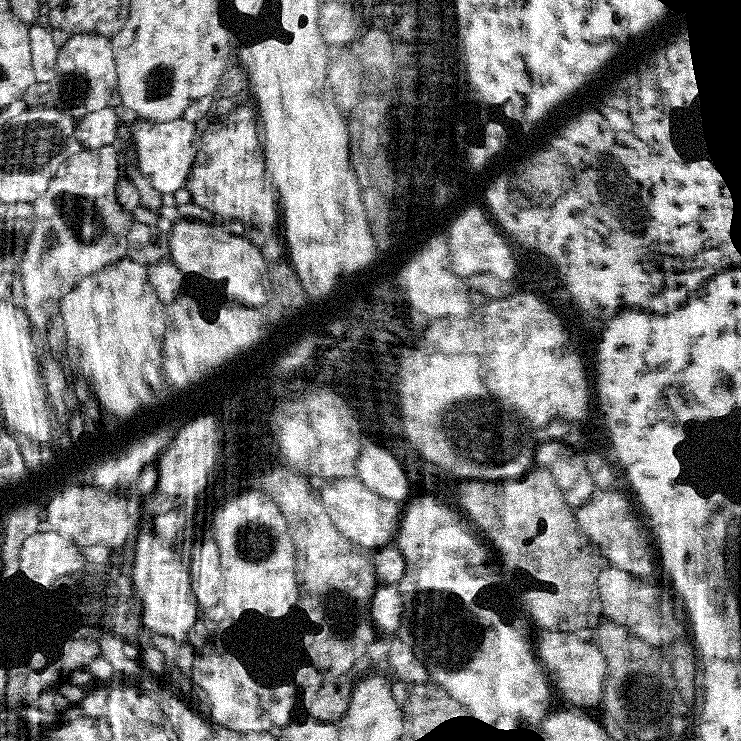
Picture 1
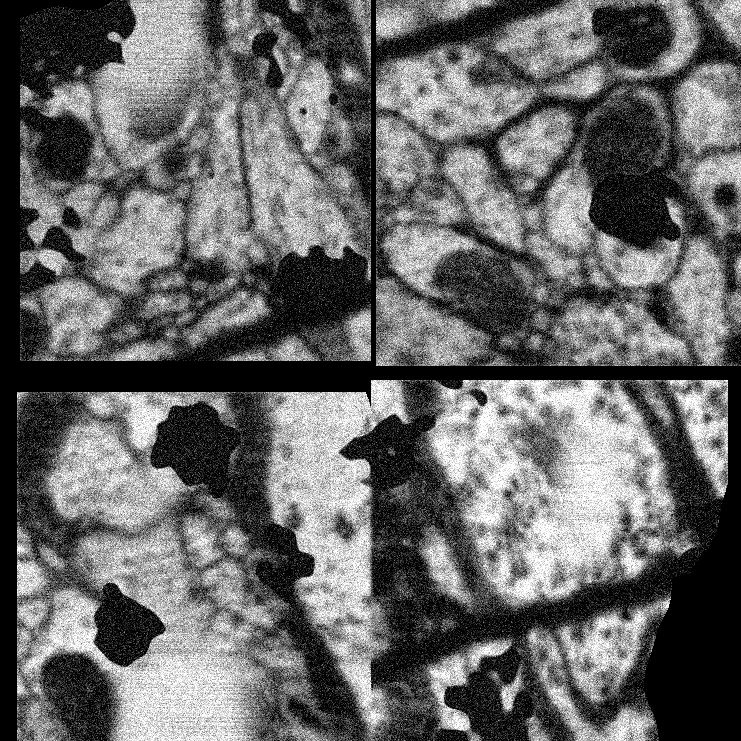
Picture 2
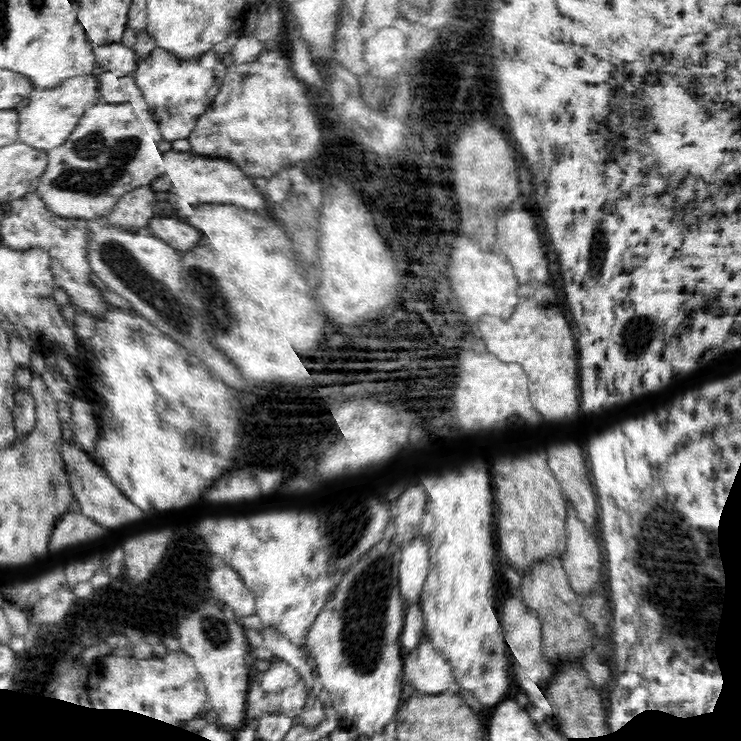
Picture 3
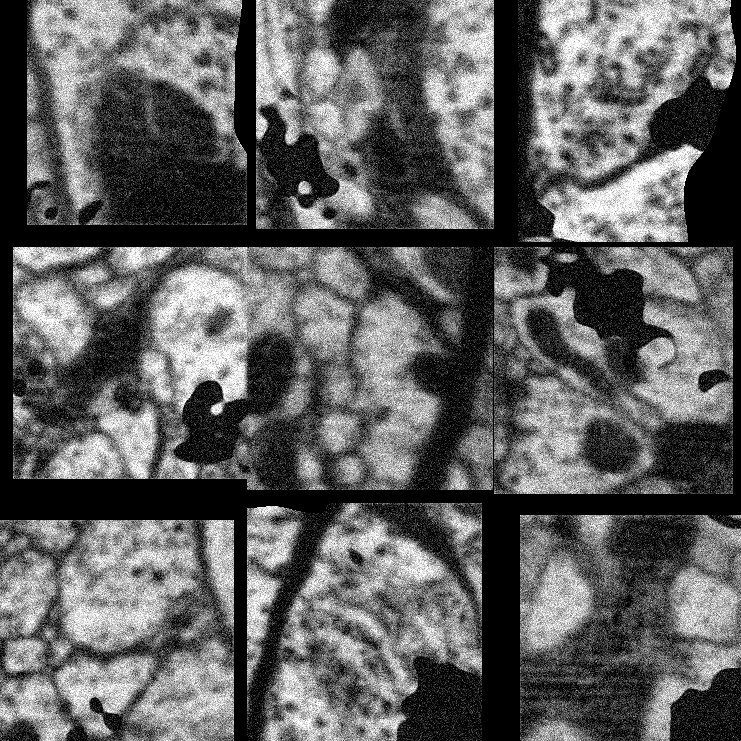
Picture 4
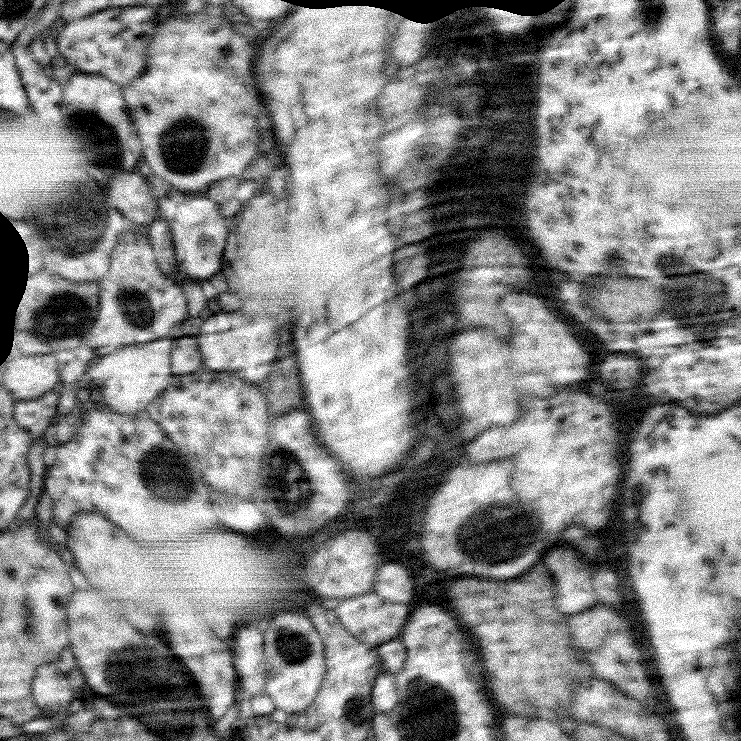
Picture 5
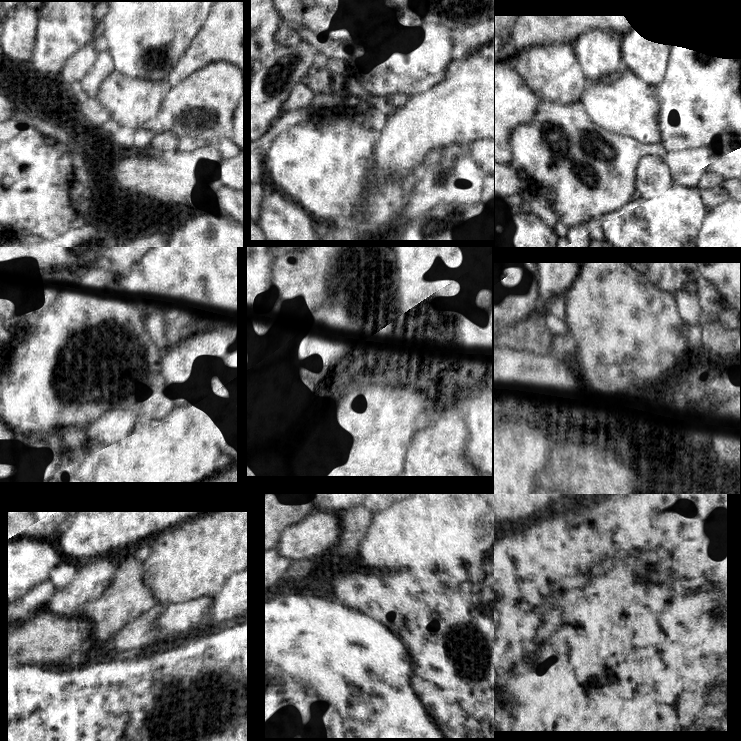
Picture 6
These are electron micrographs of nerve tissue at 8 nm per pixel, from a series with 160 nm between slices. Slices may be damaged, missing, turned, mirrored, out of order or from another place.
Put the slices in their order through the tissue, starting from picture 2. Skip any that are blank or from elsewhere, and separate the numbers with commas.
2, 5, 1, 4, 3, 6

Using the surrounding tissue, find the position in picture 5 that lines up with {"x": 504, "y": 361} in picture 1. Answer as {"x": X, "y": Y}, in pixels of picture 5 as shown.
{"x": 535, "y": 461}

